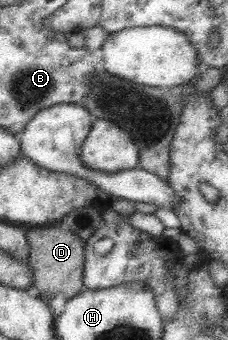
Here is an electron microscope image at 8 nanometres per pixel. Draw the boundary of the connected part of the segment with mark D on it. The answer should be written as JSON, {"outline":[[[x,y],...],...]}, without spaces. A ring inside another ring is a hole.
{"outline":[[[53,224],[27,228],[26,236],[29,244],[29,259],[26,263],[33,276],[31,291],[40,300],[44,301],[57,294],[63,294],[66,300],[70,300],[84,290],[85,242],[75,232]]]}

